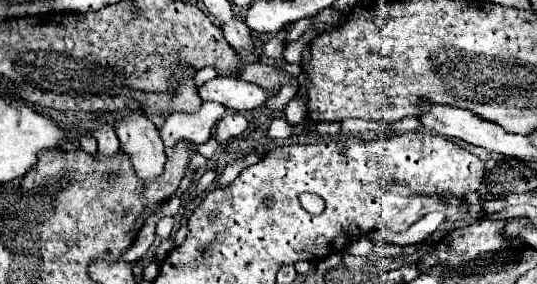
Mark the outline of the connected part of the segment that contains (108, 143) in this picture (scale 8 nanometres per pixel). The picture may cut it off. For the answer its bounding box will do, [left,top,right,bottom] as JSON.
[93,126,121,156]

